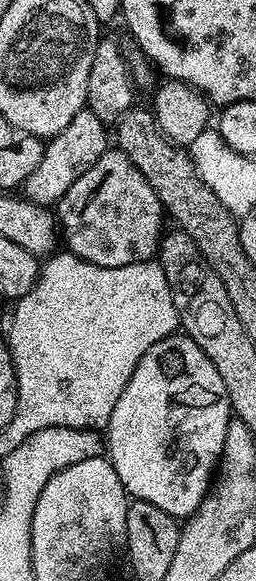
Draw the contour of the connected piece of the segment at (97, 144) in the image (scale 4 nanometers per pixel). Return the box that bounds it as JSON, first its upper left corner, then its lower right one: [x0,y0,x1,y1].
[21,107,109,206]

